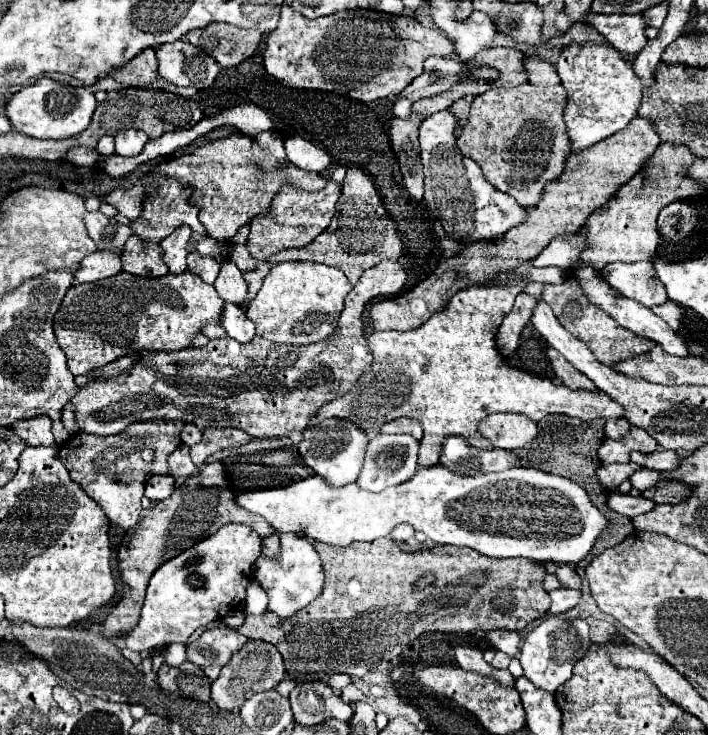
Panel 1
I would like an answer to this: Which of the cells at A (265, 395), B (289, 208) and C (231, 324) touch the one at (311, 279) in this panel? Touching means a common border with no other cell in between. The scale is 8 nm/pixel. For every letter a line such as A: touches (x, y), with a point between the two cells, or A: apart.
A: touches (310, 342)
B: touches (258, 290)
C: touches (252, 321)

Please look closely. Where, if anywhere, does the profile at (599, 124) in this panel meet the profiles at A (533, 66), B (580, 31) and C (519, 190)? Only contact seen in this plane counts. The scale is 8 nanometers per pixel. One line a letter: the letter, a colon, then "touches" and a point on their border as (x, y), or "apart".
A: touches (557, 74)
B: touches (580, 42)
C: touches (563, 117)

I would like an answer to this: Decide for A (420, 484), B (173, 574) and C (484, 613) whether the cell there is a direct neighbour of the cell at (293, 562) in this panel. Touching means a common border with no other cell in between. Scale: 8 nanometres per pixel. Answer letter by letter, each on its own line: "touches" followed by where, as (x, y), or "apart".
A: touches (296, 534)
B: touches (253, 565)
C: touches (315, 597)

